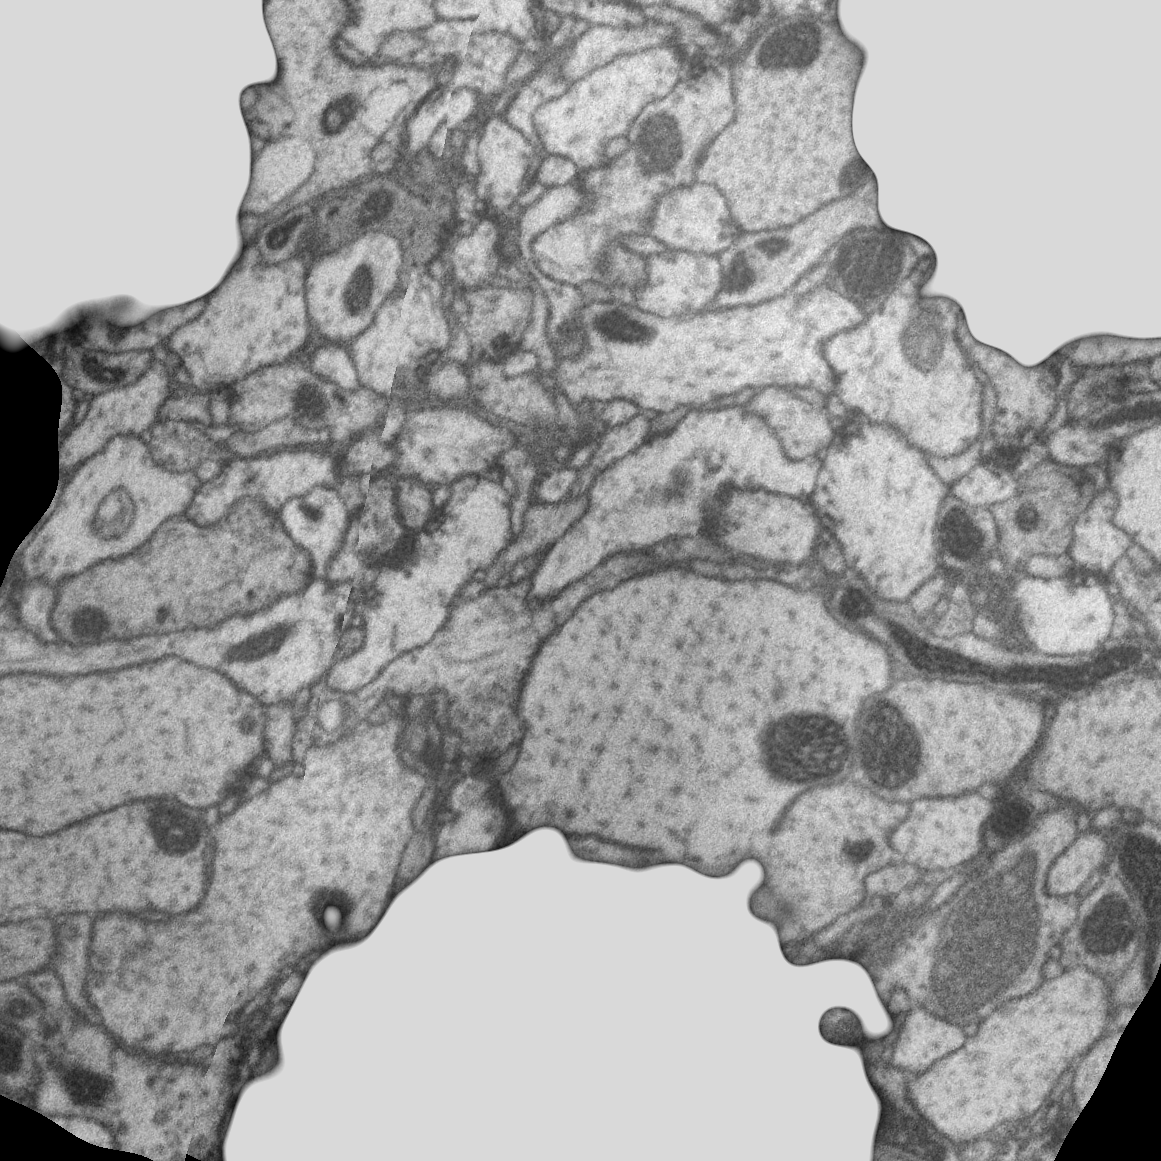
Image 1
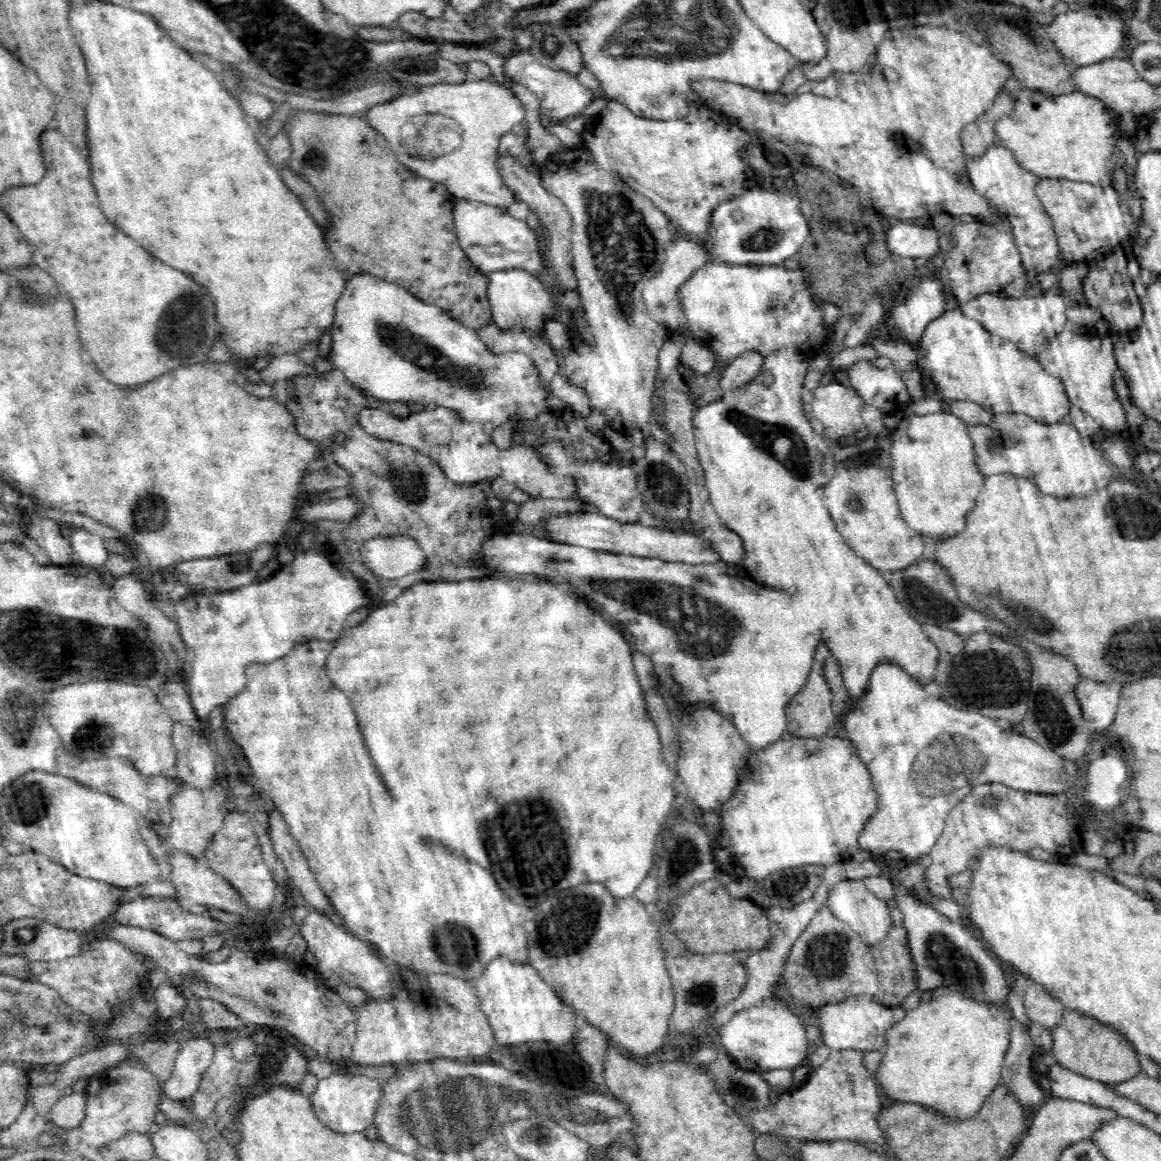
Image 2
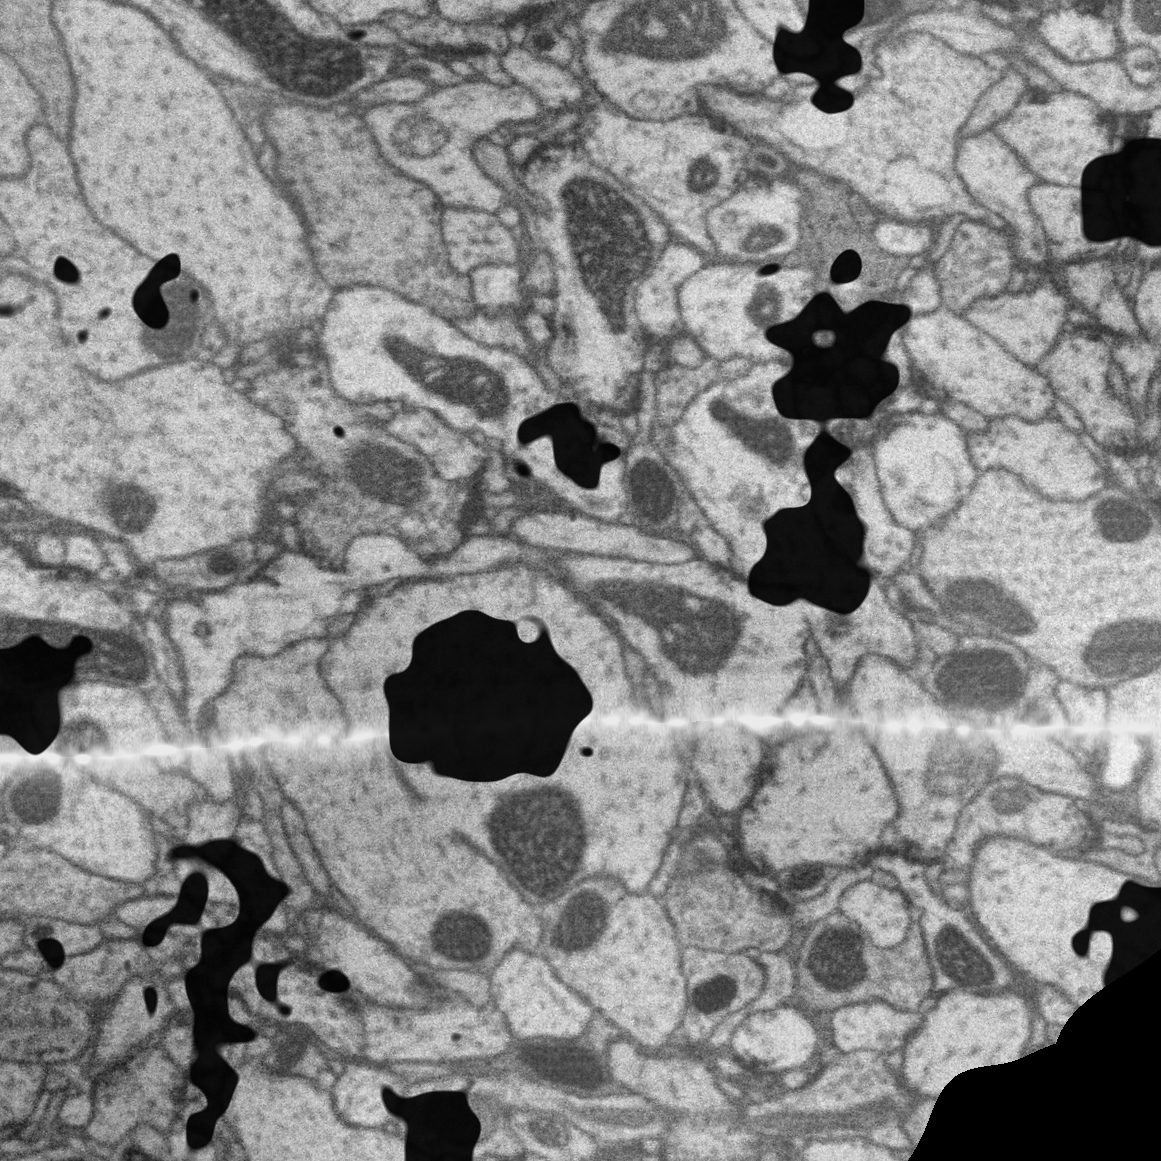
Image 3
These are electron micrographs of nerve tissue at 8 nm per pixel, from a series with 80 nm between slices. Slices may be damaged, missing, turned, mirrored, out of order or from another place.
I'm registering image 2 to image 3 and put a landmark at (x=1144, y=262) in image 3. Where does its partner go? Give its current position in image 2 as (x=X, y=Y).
(x=1156, y=262)

